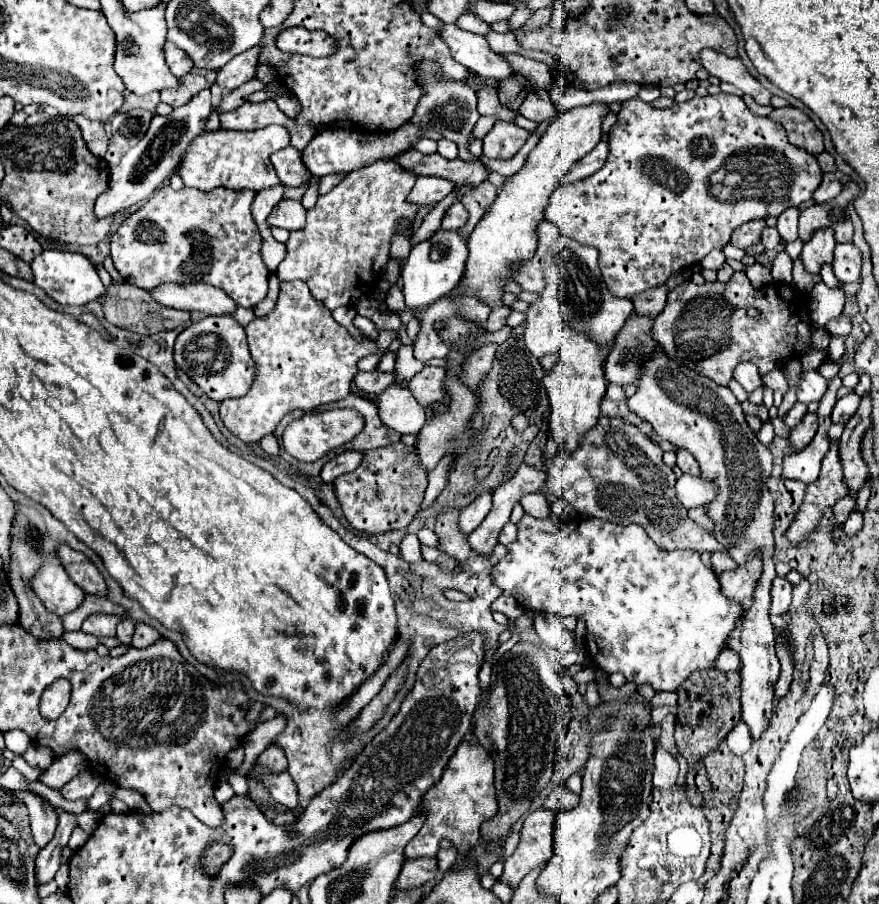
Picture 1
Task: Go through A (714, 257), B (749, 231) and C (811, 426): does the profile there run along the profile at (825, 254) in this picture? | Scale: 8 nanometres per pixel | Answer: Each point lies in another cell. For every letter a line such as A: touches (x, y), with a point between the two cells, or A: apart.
A: apart
B: apart
C: apart

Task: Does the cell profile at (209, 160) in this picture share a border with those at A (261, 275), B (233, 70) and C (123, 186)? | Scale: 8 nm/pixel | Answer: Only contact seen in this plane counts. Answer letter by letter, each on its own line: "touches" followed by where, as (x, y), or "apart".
A: touches (223, 187)
B: apart
C: touches (187, 148)

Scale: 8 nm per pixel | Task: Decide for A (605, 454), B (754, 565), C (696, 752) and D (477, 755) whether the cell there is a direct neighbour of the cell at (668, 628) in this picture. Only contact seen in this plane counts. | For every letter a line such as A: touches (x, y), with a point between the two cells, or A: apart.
A: touches (646, 532)
B: touches (726, 595)
C: touches (685, 680)
D: apart

